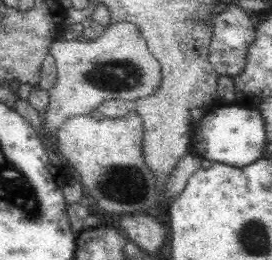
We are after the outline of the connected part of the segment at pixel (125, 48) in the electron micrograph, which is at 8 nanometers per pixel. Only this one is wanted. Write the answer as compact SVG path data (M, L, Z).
M110 22L104 27L101 37L93 40L93 42L56 40L49 52L54 56L57 80L51 90L48 91L49 107L45 114L41 114L42 134L39 136L41 136L41 140L44 138L53 144L59 139L59 128L67 119L91 113L104 100L122 98L132 104L137 98L149 96L161 86L161 65L149 51L139 27L135 27L135 24L131 22Z

